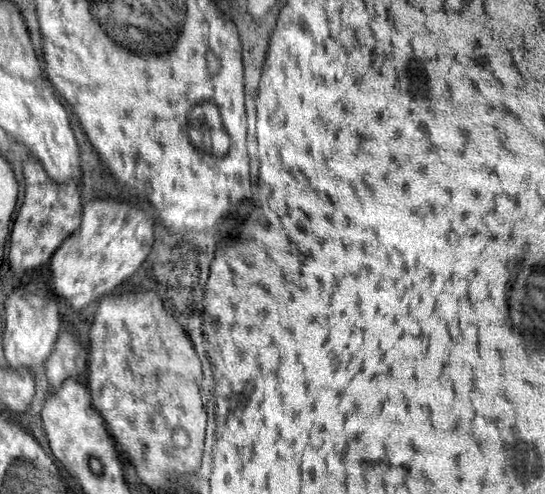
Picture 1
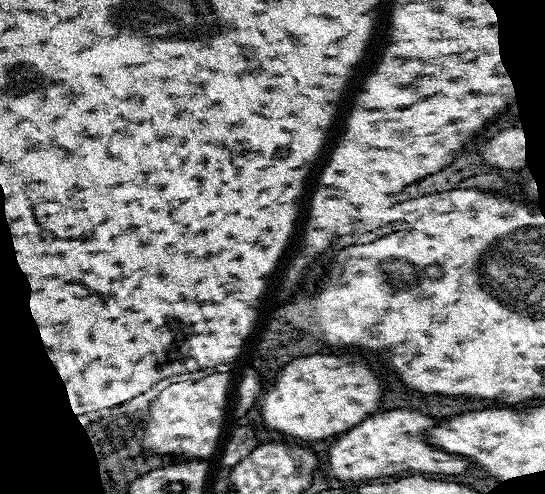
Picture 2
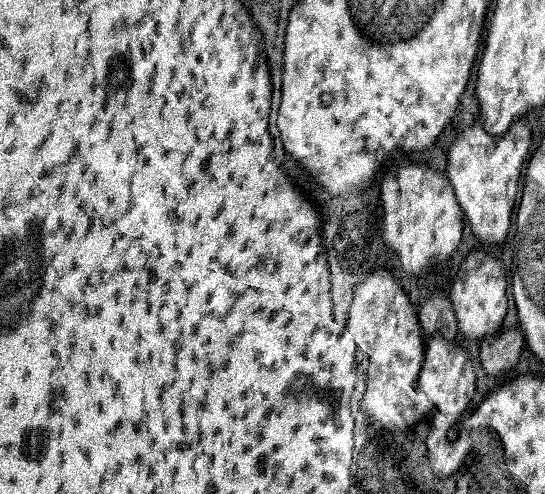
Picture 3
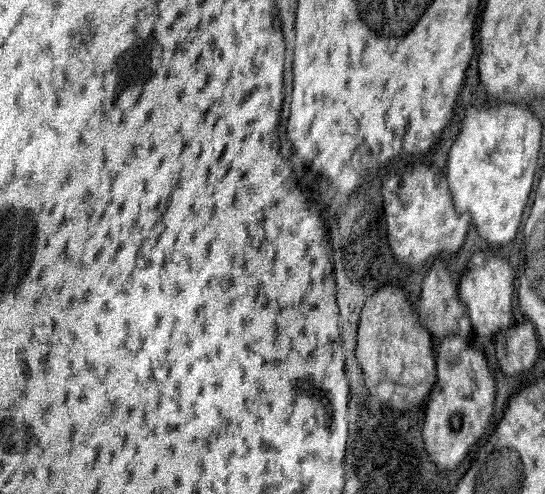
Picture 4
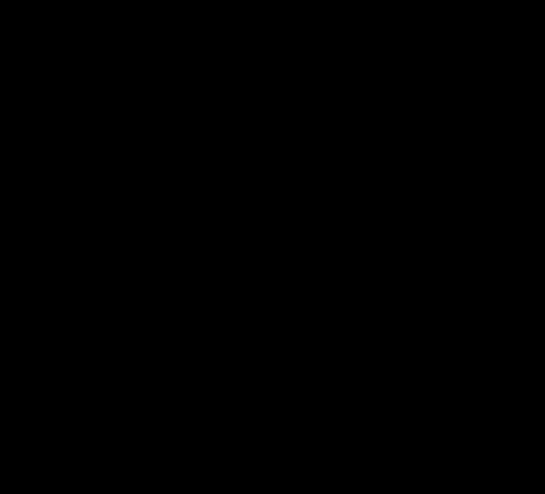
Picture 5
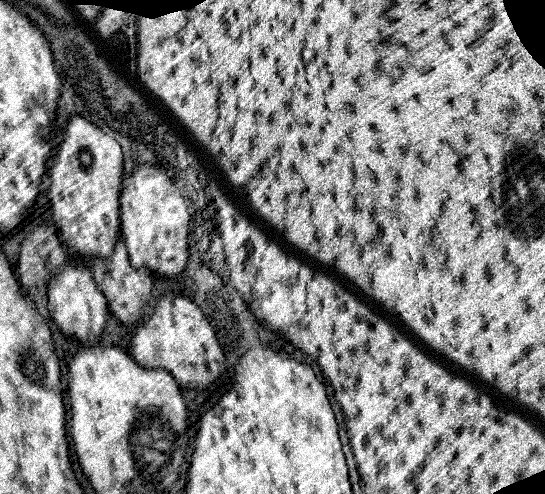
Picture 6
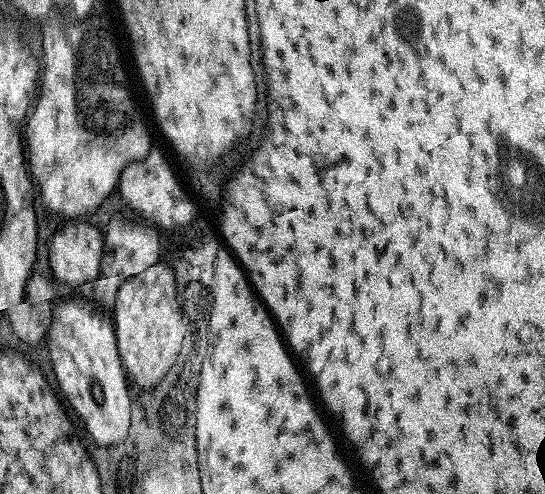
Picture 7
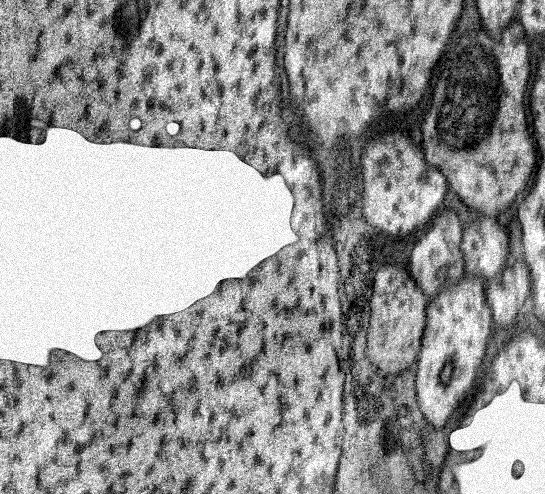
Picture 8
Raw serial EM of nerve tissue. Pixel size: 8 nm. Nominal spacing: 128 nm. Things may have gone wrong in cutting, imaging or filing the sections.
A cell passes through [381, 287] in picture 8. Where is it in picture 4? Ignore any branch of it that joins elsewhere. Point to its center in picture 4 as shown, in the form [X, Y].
[395, 352]

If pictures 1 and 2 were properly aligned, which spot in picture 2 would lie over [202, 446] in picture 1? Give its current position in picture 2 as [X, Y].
[153, 399]

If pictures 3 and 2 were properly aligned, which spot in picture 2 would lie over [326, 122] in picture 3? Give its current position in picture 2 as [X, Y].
[402, 274]

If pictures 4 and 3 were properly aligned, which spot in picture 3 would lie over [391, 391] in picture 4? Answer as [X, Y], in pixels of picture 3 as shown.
[400, 387]

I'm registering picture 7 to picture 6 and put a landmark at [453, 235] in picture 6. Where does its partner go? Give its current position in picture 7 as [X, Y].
[448, 194]

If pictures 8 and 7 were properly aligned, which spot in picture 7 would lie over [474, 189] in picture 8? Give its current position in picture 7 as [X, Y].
[93, 177]

